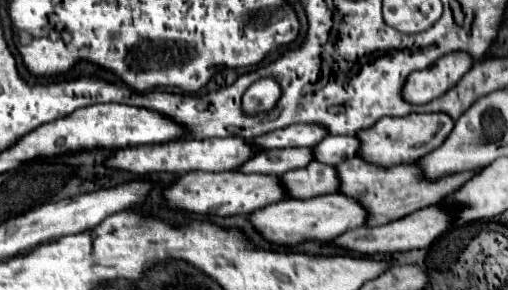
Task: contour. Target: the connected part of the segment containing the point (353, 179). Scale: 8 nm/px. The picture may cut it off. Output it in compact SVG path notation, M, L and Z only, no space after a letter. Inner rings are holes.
M358 157L344 161L336 167L340 187L338 193L356 199L364 209L366 209L366 223L364 227L374 227L374 225L386 225L392 221L398 221L406 217L408 213L414 213L418 209L430 207L440 203L446 195L454 193L458 187L466 183L474 173L460 173L460 175L450 175L438 181L426 181L416 165L396 165L390 169L378 169L376 165L370 165Z

